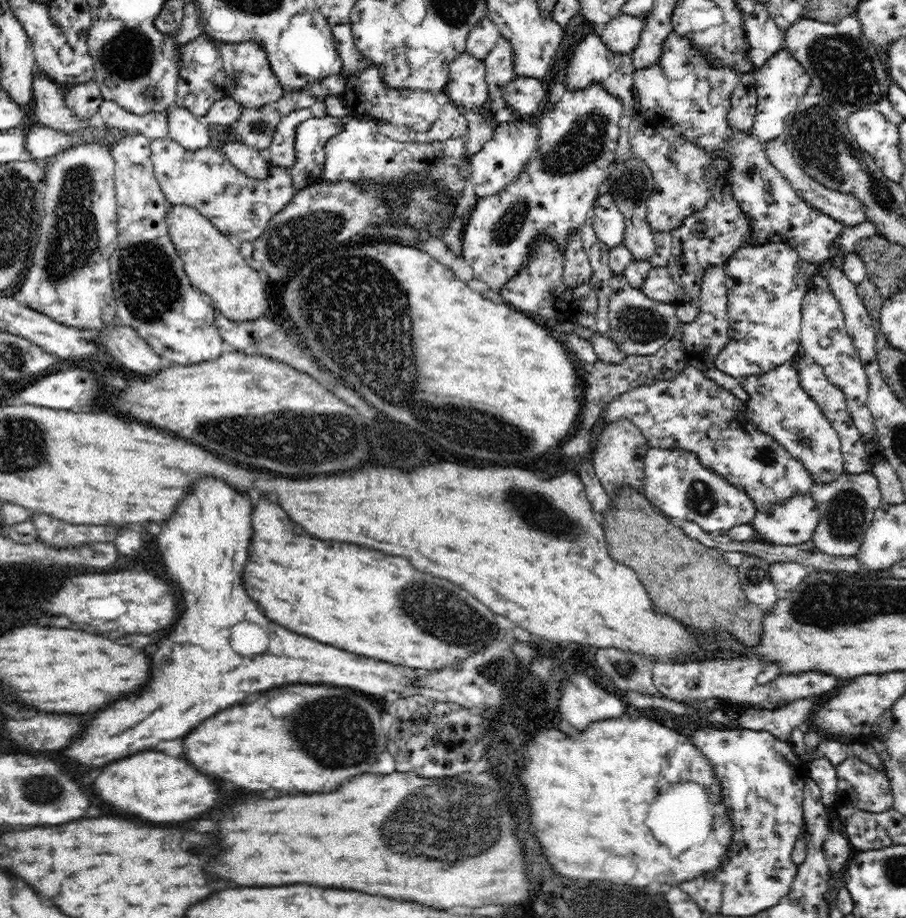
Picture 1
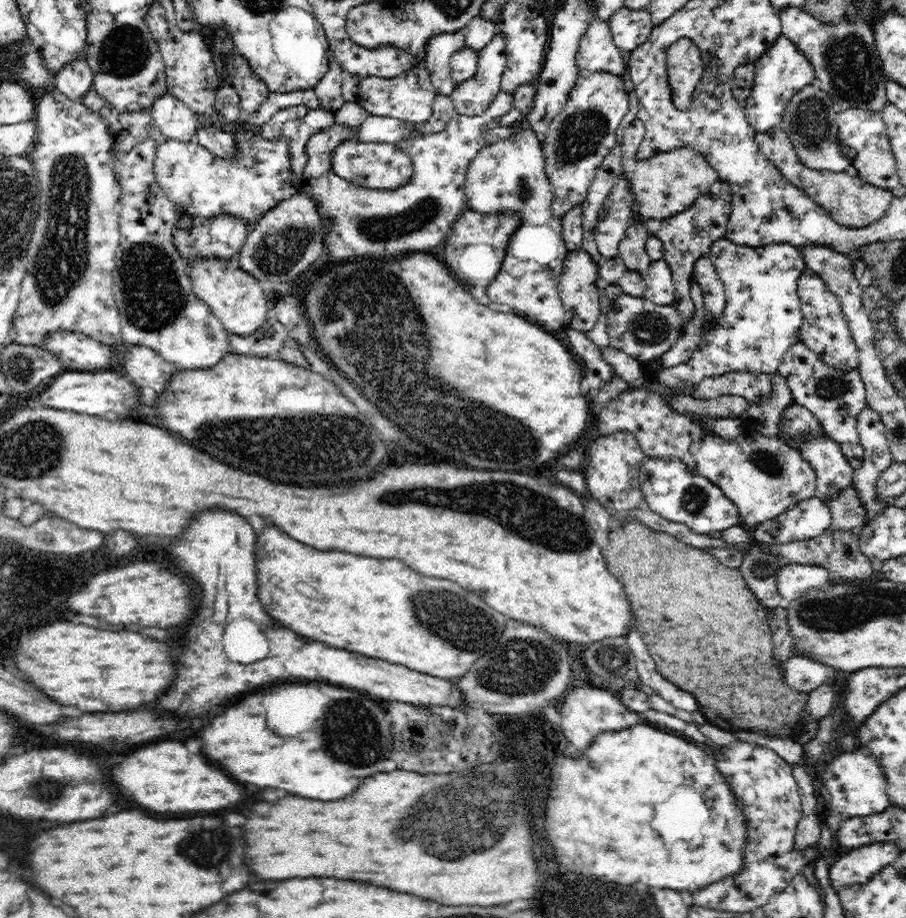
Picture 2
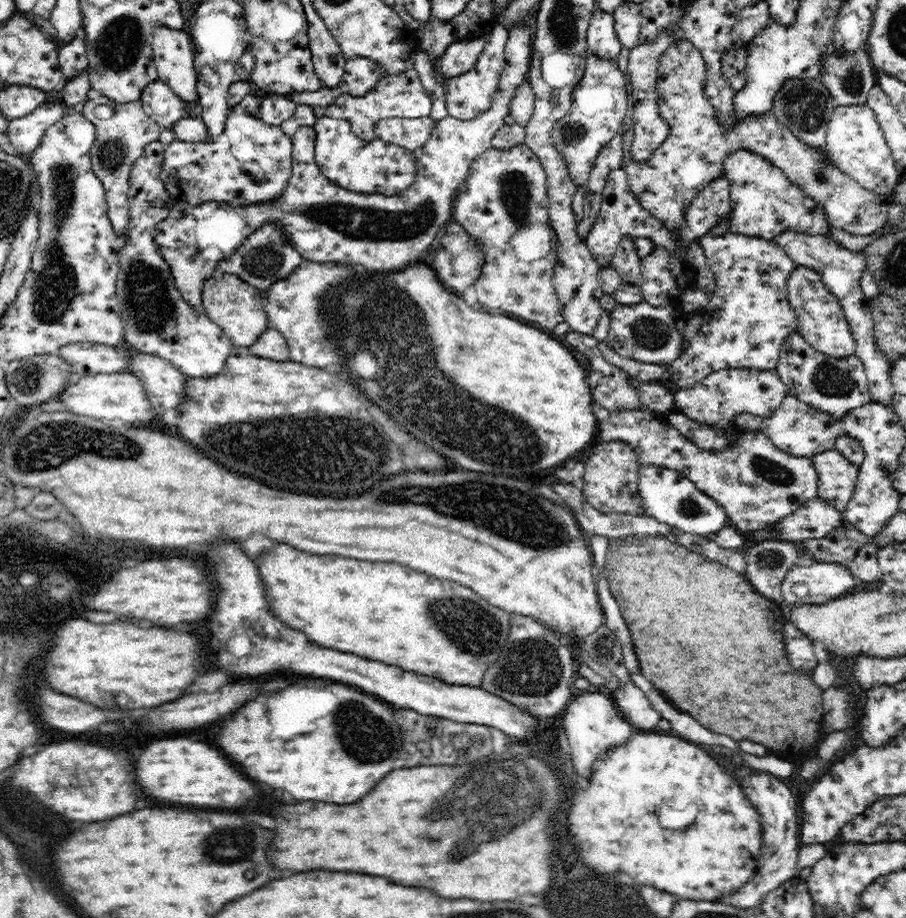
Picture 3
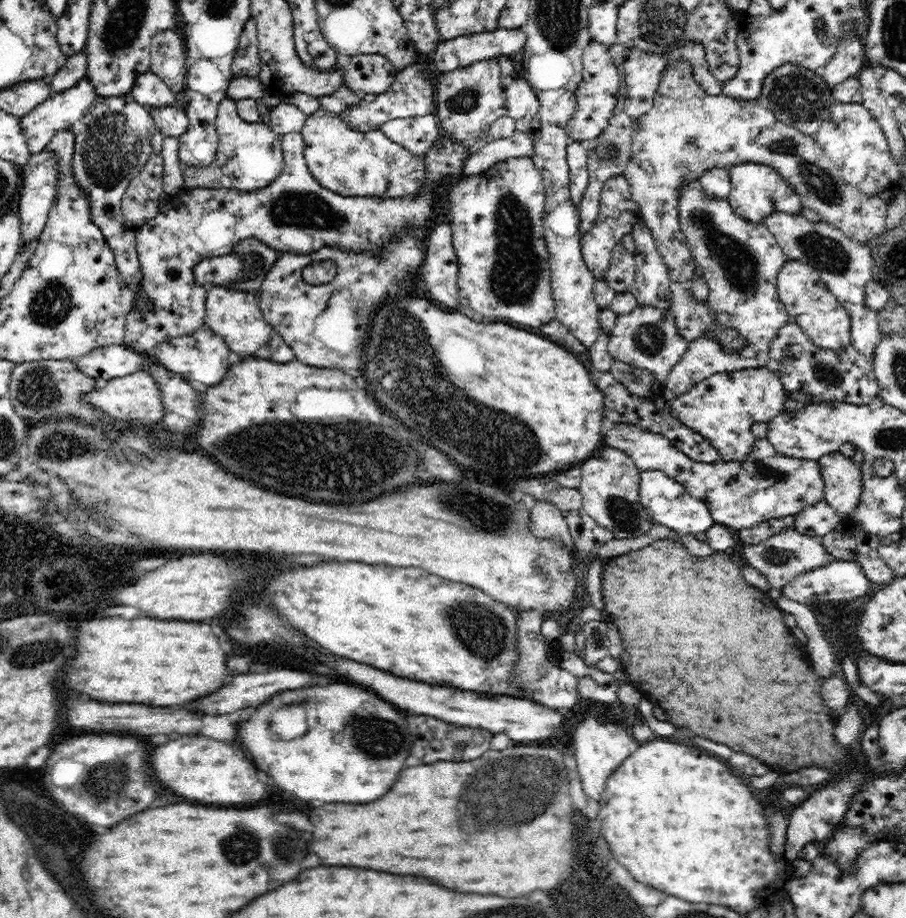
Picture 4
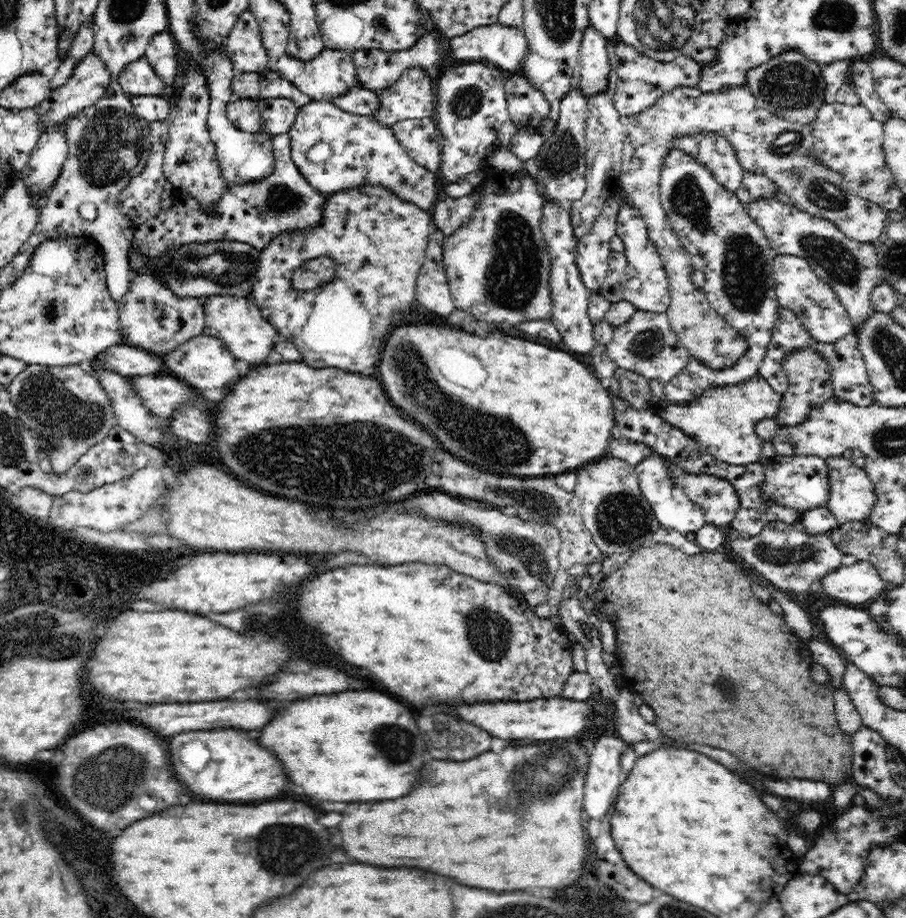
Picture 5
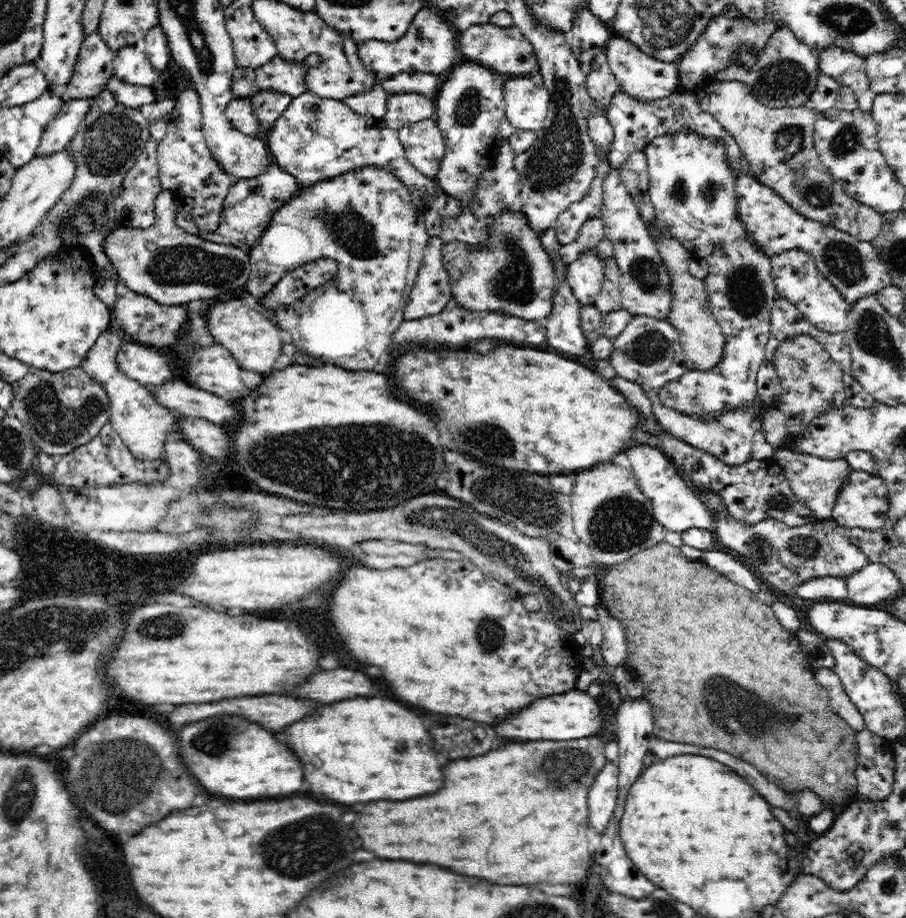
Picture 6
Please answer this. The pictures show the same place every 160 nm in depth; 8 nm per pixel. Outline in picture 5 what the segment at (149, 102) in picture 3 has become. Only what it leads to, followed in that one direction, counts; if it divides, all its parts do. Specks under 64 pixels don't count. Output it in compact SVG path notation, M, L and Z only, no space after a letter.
M145 56L128 64L122 74L114 79L114 83L119 90L137 97L158 96L166 85Z

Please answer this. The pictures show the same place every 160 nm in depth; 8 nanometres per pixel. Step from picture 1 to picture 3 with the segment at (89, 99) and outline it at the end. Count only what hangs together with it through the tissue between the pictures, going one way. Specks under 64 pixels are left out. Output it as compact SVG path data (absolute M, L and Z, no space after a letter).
M85 35L71 38L67 43L57 47L61 78L74 79L88 68Z

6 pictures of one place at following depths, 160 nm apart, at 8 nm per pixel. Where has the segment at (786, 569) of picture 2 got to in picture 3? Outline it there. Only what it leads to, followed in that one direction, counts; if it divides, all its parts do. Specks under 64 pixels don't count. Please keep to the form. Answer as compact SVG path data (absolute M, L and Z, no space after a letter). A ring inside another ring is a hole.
M820 561L797 564L786 573L781 586L783 600L781 611L786 621L790 618L791 610L796 603L824 604L844 592L856 590L860 584L848 567L840 563L823 563ZM802 582L806 584L808 593L799 598L792 588Z

